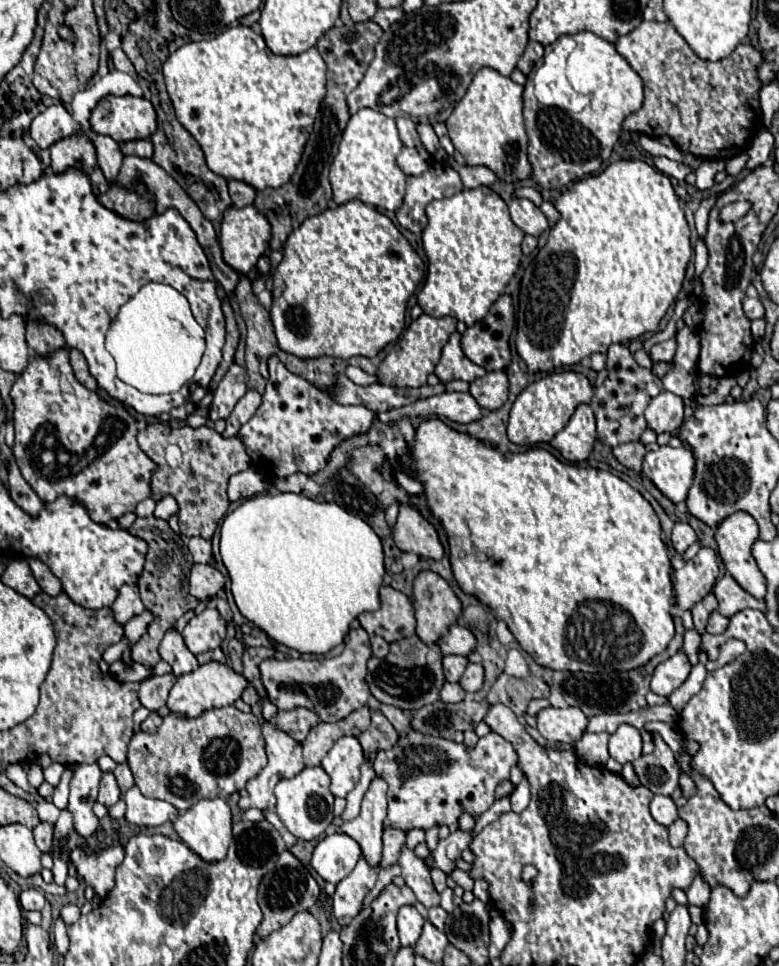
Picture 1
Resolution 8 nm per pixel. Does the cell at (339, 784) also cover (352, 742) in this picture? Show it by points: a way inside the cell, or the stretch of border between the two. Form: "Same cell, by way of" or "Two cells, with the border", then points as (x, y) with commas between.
Same cell, by way of (354, 756)

